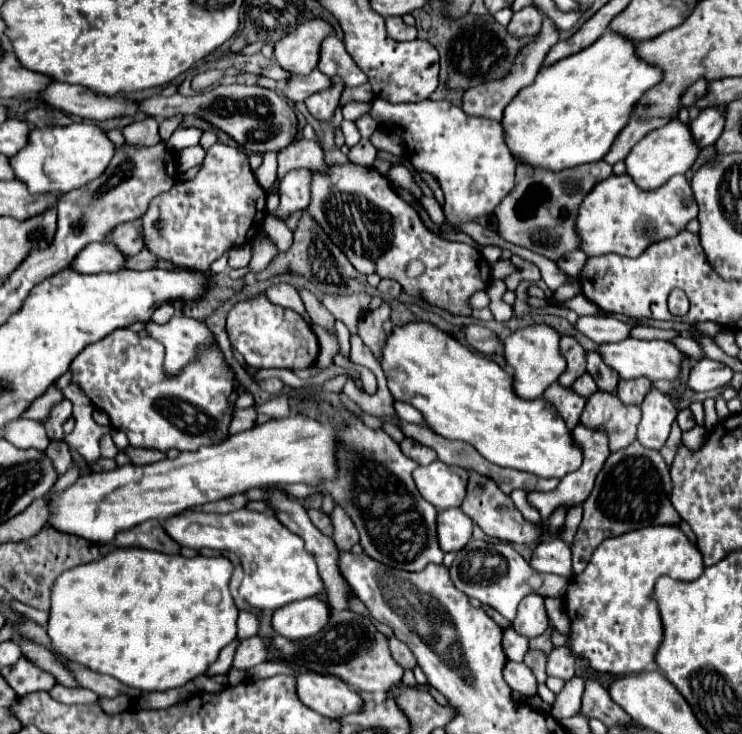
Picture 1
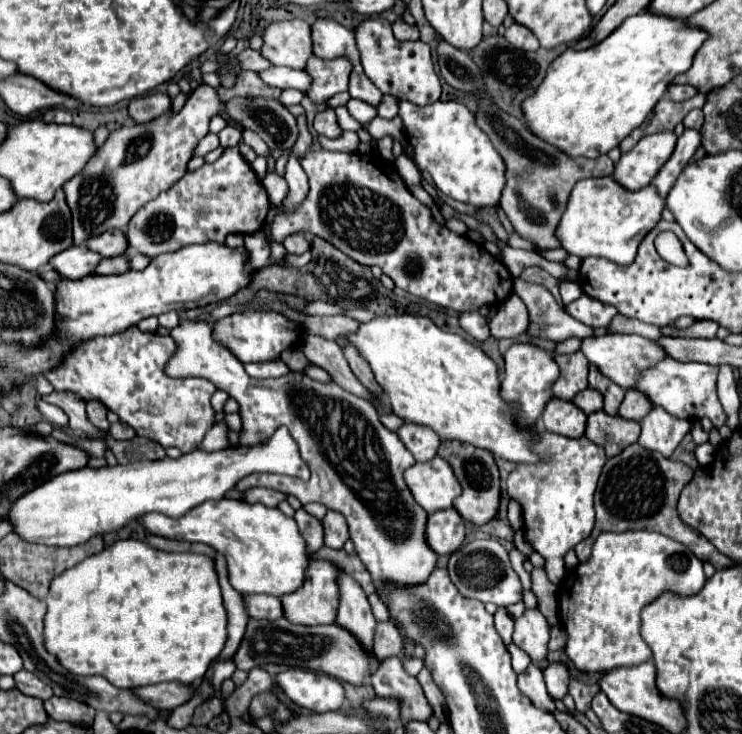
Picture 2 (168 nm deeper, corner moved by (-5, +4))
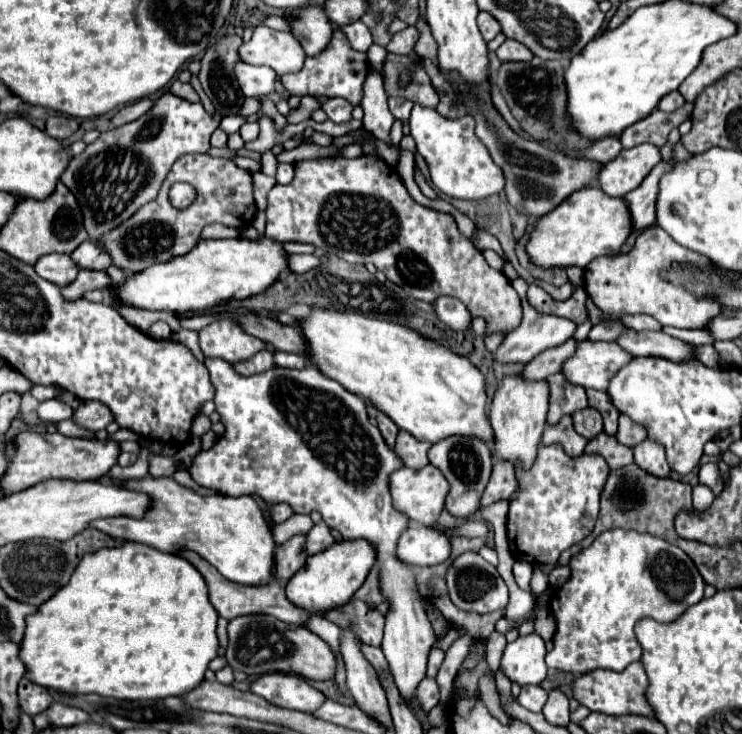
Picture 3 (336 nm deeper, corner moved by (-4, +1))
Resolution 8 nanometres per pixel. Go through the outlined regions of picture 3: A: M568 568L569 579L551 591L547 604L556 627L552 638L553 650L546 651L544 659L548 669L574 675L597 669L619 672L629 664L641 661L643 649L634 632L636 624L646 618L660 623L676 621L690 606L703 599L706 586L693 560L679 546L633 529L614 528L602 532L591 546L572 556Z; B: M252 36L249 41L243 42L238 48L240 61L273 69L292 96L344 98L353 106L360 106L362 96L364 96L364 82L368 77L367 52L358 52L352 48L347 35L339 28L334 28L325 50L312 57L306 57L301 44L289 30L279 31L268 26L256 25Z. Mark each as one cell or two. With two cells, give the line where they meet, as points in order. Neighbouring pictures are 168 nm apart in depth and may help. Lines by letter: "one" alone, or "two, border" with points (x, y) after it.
A: one
B: two, border (306, 57), (300, 69), (279, 76)

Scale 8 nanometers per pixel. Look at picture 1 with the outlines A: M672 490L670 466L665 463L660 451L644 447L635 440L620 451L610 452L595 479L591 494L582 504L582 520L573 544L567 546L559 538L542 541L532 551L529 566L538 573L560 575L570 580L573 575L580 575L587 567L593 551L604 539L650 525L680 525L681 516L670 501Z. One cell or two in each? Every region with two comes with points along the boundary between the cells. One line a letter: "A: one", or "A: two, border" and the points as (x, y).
A: two, border (570, 546), (571, 572), (573, 574)

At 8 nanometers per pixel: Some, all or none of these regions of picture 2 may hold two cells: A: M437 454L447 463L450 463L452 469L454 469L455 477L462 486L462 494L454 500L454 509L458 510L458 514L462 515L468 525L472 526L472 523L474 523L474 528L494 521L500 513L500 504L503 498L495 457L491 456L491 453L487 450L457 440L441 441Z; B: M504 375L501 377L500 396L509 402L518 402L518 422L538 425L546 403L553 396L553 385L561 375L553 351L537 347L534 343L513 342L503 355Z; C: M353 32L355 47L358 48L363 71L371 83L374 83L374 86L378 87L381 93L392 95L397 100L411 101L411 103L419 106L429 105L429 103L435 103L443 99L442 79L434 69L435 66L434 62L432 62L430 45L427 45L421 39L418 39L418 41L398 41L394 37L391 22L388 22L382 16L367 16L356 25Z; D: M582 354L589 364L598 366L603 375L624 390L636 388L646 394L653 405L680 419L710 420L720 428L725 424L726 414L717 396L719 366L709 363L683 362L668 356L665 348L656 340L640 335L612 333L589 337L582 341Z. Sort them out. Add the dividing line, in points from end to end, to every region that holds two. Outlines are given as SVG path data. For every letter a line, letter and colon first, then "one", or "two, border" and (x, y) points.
A: one
B: one
C: one
D: two, border (667, 356), (646, 368), (635, 383), (635, 387)

